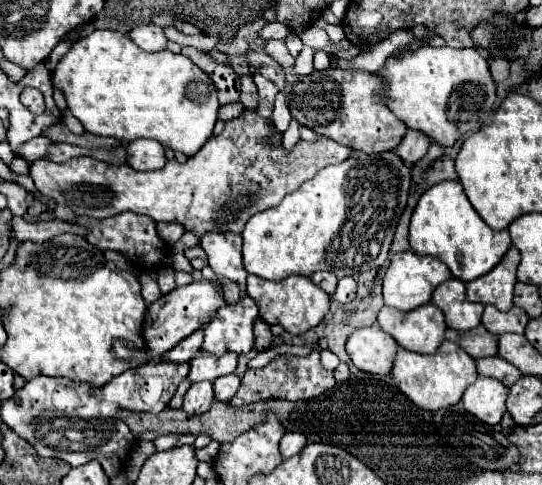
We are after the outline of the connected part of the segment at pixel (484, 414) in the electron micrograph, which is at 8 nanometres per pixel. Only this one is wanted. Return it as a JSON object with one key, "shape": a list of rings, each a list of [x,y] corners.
{"shape":[[[478,377],[462,397],[464,409],[488,425],[498,425],[506,413],[508,387],[492,377]]]}

